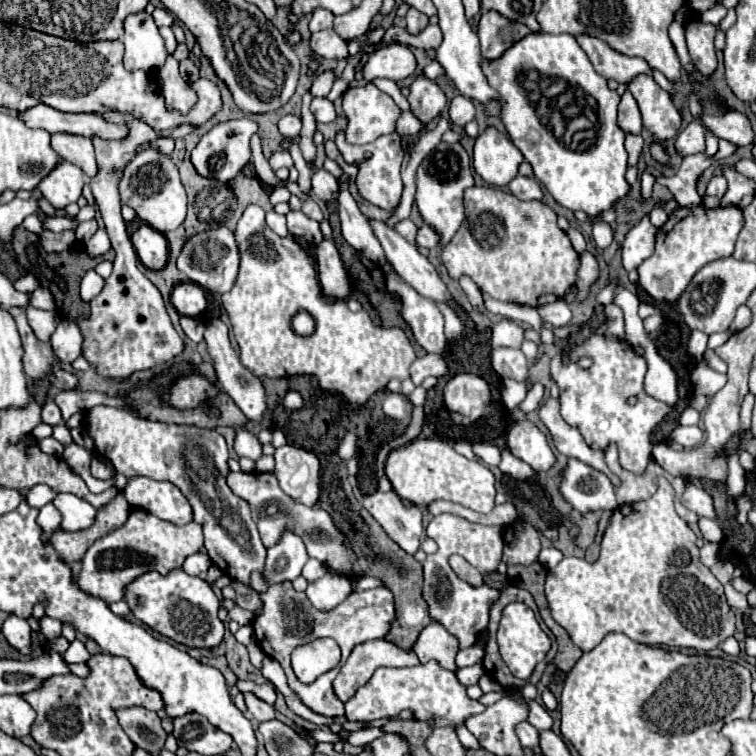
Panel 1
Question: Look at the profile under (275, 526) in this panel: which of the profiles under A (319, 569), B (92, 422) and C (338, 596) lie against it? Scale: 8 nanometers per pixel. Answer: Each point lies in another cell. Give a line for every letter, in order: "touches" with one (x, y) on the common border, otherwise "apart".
A: touches (320, 561)
B: touches (249, 507)
C: touches (338, 573)

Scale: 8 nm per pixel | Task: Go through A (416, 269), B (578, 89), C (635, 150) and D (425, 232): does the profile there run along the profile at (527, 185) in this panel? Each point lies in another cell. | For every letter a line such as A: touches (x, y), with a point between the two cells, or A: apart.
A: apart
B: touches (540, 184)
C: apart
D: apart

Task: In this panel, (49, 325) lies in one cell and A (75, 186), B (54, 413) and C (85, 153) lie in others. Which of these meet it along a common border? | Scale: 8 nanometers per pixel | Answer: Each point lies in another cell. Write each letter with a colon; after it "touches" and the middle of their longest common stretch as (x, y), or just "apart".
A: apart
B: apart
C: apart

